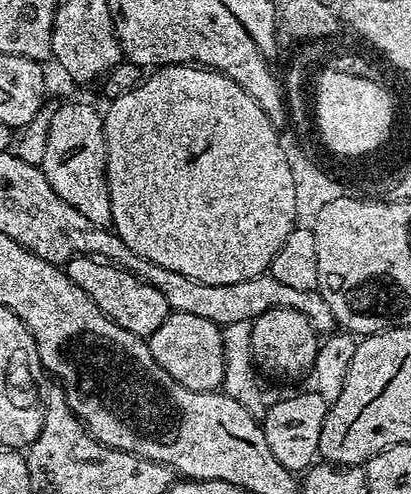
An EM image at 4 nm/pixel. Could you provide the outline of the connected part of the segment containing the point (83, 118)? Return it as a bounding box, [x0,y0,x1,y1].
[42,104,111,226]

